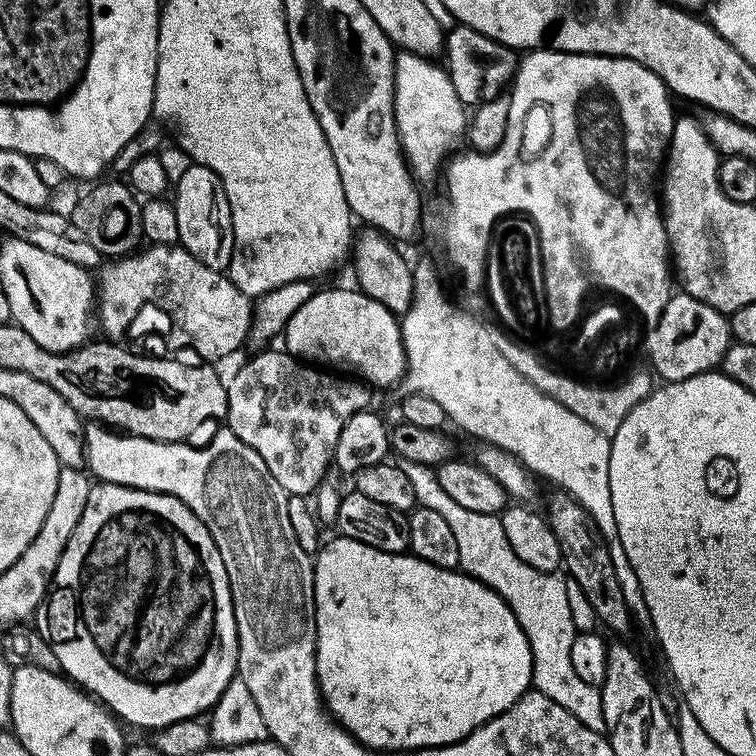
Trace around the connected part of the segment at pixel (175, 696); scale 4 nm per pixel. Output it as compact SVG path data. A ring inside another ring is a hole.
M93 483L86 510L82 510L82 518L78 518L78 526L74 526L74 534L70 534L70 542L66 542L66 550L62 550L62 558L50 578L48 594L42 605L43 612L42 631L54 650L54 658L58 658L60 672L115 713L121 721L138 728L159 730L179 720L190 720L207 713L218 702L218 698L222 698L226 686L237 675L236 659L240 644L236 640L232 591L222 554L218 546L214 546L214 538L210 538L203 522L177 496L127 488L121 484Z

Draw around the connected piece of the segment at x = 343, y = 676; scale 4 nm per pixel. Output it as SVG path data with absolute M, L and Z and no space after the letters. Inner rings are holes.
M337 535L335 539L330 541L328 545L325 543L314 556L314 571L316 573L316 683L320 685L320 695L323 699L324 706L332 713L333 720L337 724L342 725L344 730L353 736L355 740L359 740L367 748L375 748L381 753L406 752L408 750L410 752L417 748L442 748L446 744L456 744L460 740L463 740L464 737L469 736L471 732L475 732L477 728L482 727L483 724L493 720L494 717L501 716L508 708L513 708L519 702L521 696L529 691L530 685L532 684L532 651L530 650L530 642L526 638L526 634L522 630L518 618L510 610L510 606L493 588L487 588L480 580L477 580L474 576L469 576L463 570L439 568L411 554L383 552L374 546L366 546L360 540L351 540L348 536Z

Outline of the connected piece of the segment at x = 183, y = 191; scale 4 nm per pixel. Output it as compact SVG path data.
M194 162L186 170L186 174L174 183L174 192L175 190L174 207L178 220L179 243L206 266L224 272L232 261L234 230L230 202L218 174Z

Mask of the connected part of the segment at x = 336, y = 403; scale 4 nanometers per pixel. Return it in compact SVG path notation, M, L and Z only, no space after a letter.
M260 350L256 357L253 360L248 360L244 365L241 366L240 369L237 370L236 373L232 376L232 381L229 379L227 381L226 387L228 390L228 414L226 417L226 428L227 431L233 432L238 438L242 438L242 442L246 442L246 446L250 446L250 450L254 450L258 454L258 458L262 458L262 462L266 462L266 466L270 470L270 474L274 474L274 478L278 478L278 486L282 486L282 490L288 493L289 496L303 496L305 498L311 497L313 493L315 493L316 489L320 486L321 482L325 479L324 471L327 470L328 464L330 468L330 461L333 459L334 453L336 451L336 443L338 442L338 438L342 434L342 426L346 426L346 422L350 417L354 414L358 414L359 412L365 411L369 407L368 404L368 391L370 391L369 385L367 383L361 382L356 378L349 378L344 374L333 374L331 371L325 370L320 366L313 366L311 363L305 362L295 356L291 356L286 350L279 350L280 352L264 352L268 350Z

